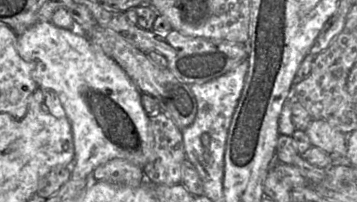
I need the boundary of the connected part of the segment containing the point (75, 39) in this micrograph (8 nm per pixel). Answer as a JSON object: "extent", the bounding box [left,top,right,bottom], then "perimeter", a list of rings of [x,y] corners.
{"extent":[17,22,153,179],"perimeter":[[[39,22],[18,35],[17,50],[30,65],[38,88],[54,92],[66,112],[74,141],[74,161],[70,178],[87,179],[98,166],[115,158],[144,168],[150,159],[153,146],[150,116],[142,106],[141,92],[111,57],[87,37],[59,28],[52,22]]]}

